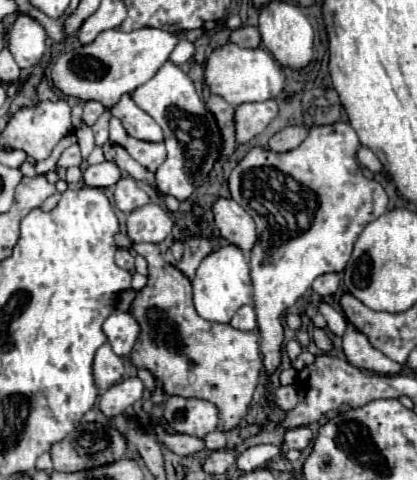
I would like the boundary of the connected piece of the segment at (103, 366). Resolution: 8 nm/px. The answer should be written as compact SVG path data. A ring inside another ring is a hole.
M108 344L100 346L94 356L94 382L100 390L108 390L116 382L122 380L124 374L124 362L120 356L116 356Z

